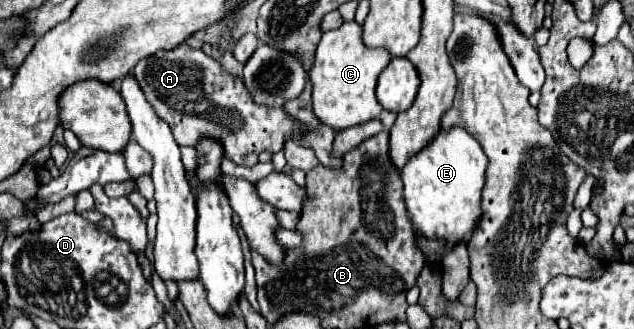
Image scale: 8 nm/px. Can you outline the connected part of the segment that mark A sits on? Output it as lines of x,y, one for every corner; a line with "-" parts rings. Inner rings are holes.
185,43
141,59
133,71
143,93
157,109
157,115
173,129
179,145
195,147
201,139
215,139
221,143
227,159
237,165
253,167
261,151
277,153
285,139
301,129
301,125
293,125
281,109
257,105
243,79
225,71
217,59
205,55
201,49
193,49

